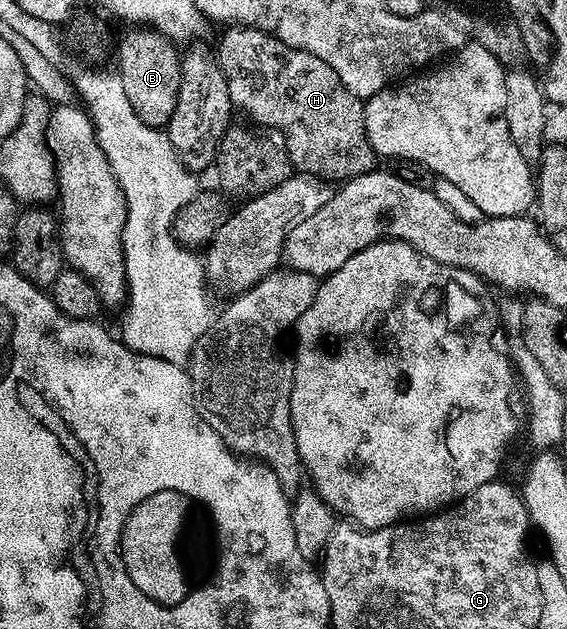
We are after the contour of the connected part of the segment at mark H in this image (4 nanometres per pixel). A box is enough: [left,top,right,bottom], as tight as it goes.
[217,25,377,180]

